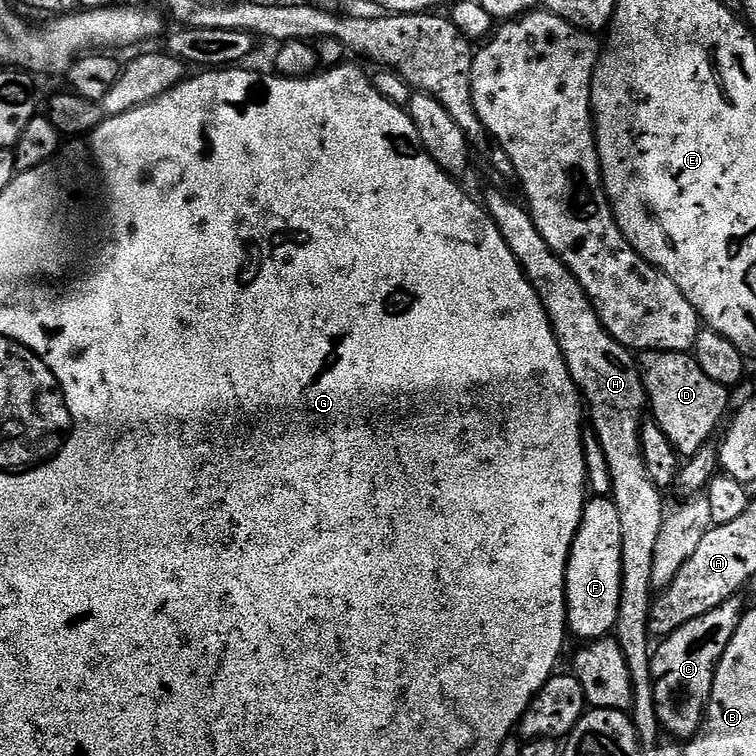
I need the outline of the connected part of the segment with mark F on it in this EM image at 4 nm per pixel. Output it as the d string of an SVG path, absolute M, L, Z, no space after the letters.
M591 497L584 506L578 534L571 544L565 580L565 619L567 629L591 642L607 637L616 626L621 602L622 522L611 497Z

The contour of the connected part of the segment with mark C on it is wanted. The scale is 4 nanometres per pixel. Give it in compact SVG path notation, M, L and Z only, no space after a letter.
M740 598L722 602L714 610L686 622L669 636L663 637L652 652L652 679L654 681L654 698L663 731L672 736L691 738L700 730L708 711L712 683L718 662L738 630L740 617L746 611L746 604Z

